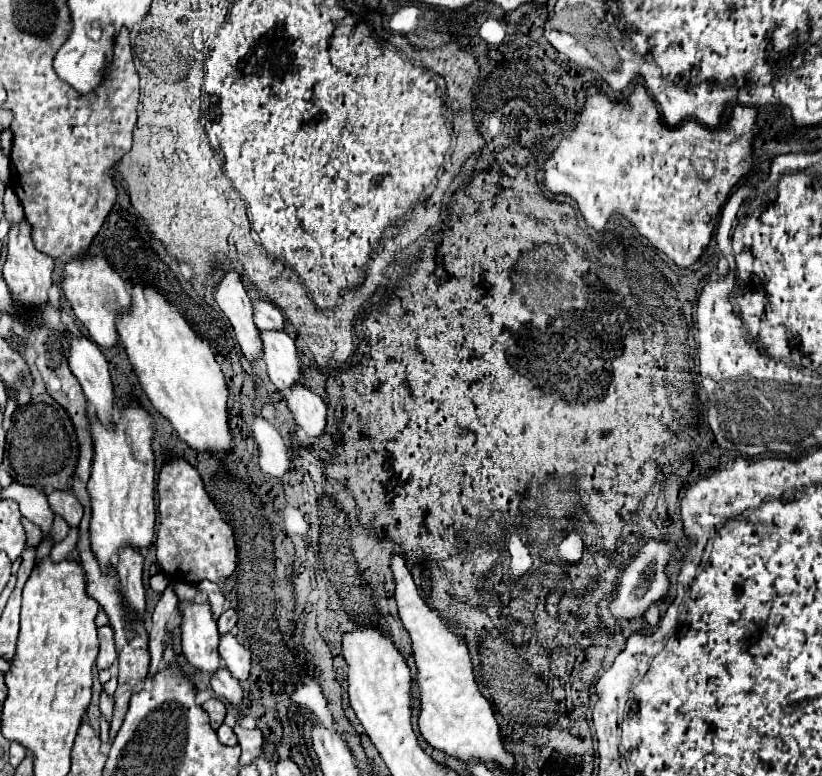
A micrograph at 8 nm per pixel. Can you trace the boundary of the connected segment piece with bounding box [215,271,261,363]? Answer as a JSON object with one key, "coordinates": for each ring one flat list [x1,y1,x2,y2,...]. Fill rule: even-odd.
{"coordinates":[[229,271,215,287,215,299,235,329,235,337,249,363,261,361,261,337,253,319,253,303,239,275]]}

